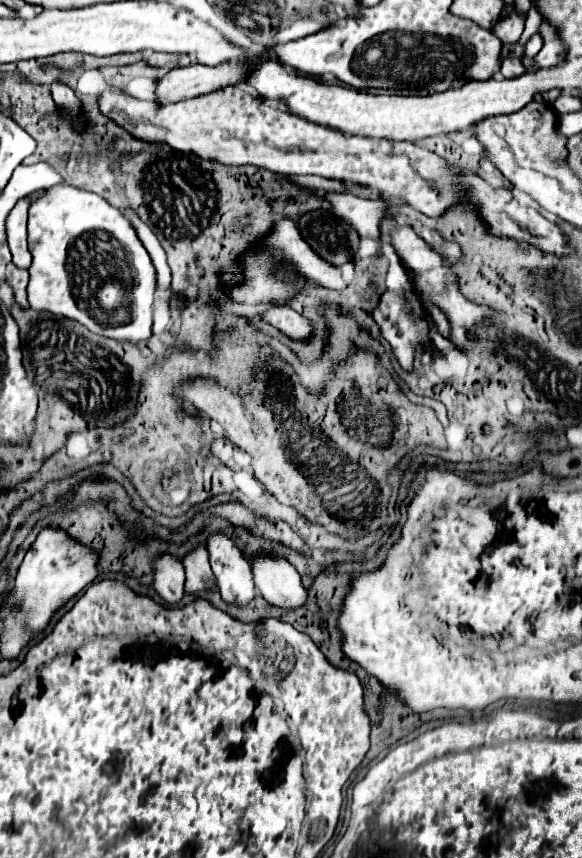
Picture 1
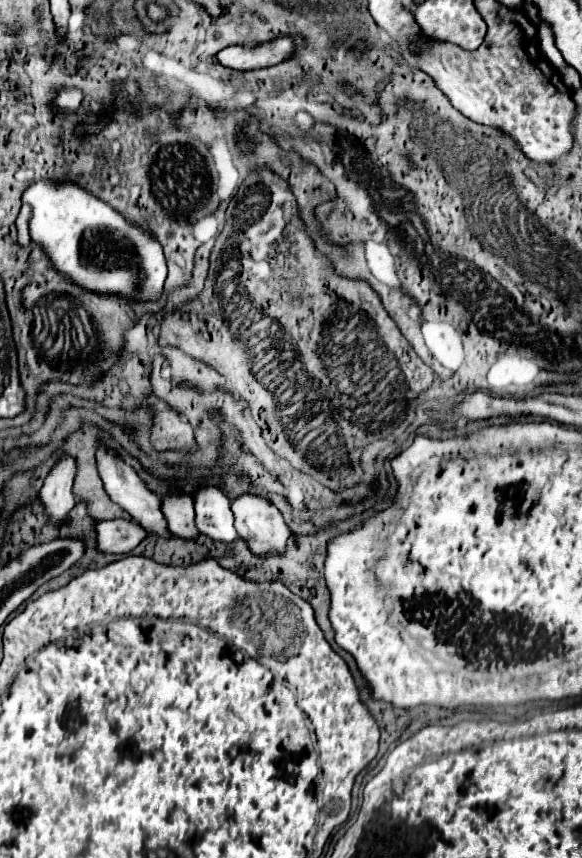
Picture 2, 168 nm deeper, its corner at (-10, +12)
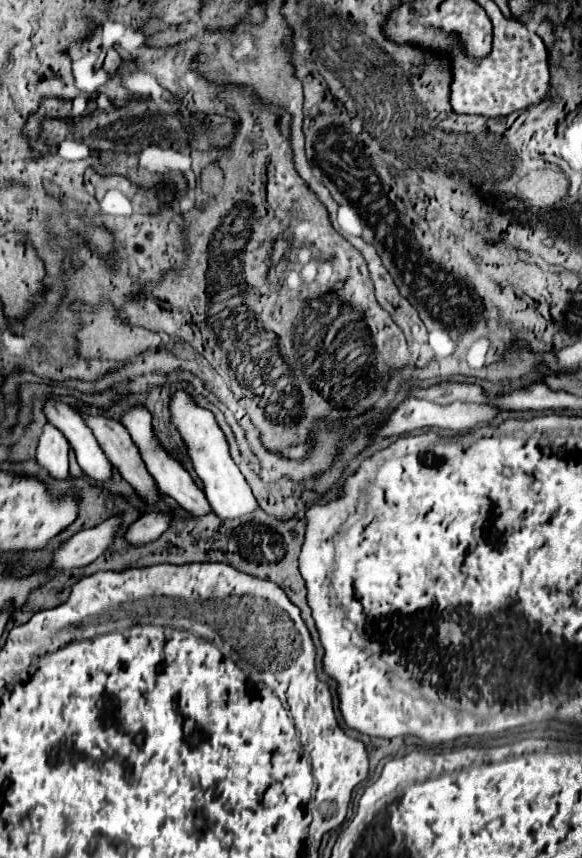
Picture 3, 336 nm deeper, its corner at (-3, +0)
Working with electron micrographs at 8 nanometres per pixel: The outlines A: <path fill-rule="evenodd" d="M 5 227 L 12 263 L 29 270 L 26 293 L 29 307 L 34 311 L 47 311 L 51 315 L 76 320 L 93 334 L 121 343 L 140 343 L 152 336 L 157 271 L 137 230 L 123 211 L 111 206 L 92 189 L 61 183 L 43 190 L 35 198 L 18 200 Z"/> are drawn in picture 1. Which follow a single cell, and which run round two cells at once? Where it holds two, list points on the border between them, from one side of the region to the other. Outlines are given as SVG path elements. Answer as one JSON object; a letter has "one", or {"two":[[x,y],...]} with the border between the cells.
{"A":{"two":[[30,198],[26,216],[26,240],[31,261],[27,268]]}}

